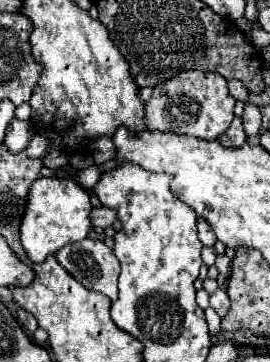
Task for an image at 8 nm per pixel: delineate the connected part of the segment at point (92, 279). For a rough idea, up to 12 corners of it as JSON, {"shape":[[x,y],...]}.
{"shape":[[102,240],[66,244],[56,260],[86,288],[118,298],[120,262]]}

